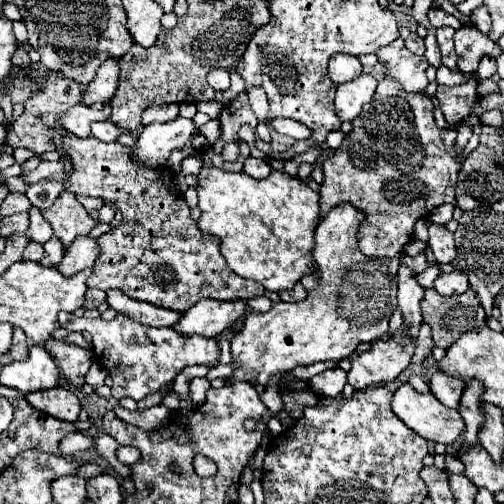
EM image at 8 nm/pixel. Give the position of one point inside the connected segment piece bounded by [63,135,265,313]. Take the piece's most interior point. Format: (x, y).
(157, 255)

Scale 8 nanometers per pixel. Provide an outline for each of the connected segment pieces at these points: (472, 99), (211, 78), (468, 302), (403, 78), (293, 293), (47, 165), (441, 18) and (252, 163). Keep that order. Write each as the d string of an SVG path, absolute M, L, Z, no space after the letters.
M471 75L465 83L455 85L455 87L437 87L437 101L441 105L441 111L451 127L455 127L463 117L471 115L473 107L479 103L479 93L477 93L477 77Z
M213 69L207 73L207 83L215 91L225 91L229 89L229 71L227 69Z
M433 287L425 289L421 299L423 323L433 331L435 347L447 349L453 345L467 329L477 329L485 323L485 313L479 307L479 299L471 289L463 295L443 297Z
M397 37L395 41L379 49L377 57L383 65L387 65L389 69L387 75L399 81L405 87L405 91L417 93L417 91L425 91L425 87L429 85L427 75L425 75L425 69L429 65L427 59L411 53L405 47L401 37Z
M295 283L295 287L293 287L293 289L287 289L287 291L281 291L281 293L279 293L281 301L291 301L291 303L301 301L305 295L307 295L307 291L303 289L303 285L301 285L301 283Z
M41 161L35 171L27 175L27 183L37 183L41 179L65 179L65 165L63 161Z
M429 9L429 21L431 21L433 27L445 27L445 25L449 25L453 29L461 29L463 27L461 21L455 15L445 13L443 9Z
M249 157L249 159L245 161L245 167L243 167L243 171L245 171L247 175L255 177L255 179L265 179L265 177L271 173L271 167L269 167L265 161L261 161L261 159Z

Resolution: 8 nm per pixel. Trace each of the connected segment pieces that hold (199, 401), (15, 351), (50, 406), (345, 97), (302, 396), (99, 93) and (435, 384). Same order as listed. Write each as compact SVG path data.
M195 377L191 381L189 396L195 406L202 405L205 401L206 392L211 388L211 383L204 377Z
M15 327L15 333L13 333L11 355L13 355L13 359L25 359L29 355L29 341L27 341L23 329L19 329L19 327Z
M53 387L47 391L35 391L25 395L25 399L41 413L47 413L55 419L61 421L77 421L79 411L81 411L81 403L77 399L77 395L69 389L61 389L61 387Z
M363 73L353 81L341 83L335 95L335 113L343 121L353 121L361 113L361 107L373 99L375 89L377 79L369 73Z
M289 391L283 395L283 401L285 401L285 411L293 413L295 419L303 417L303 409L309 405L309 407L315 407L317 405L317 397L313 395L307 395L307 391Z
M107 59L101 67L99 67L99 71L97 71L97 75L95 75L95 79L89 83L89 87L87 87L87 93L85 93L85 105L93 105L93 103L105 103L105 101L109 101L113 95L115 95L115 89L117 89L117 85L119 85L119 59Z
M435 371L433 377L431 377L431 393L447 407L457 407L459 405L459 399L461 399L461 393L463 393L463 387L465 383L449 373L441 373L441 371Z

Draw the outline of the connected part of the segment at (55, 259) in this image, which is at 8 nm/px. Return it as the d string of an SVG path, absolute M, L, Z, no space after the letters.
M51 237L43 247L45 247L45 253L43 253L43 257L41 257L41 263L43 265L59 265L61 263L61 259L63 259L63 253L65 253L65 249L63 249L63 243L59 243L61 239L57 239L57 237Z

